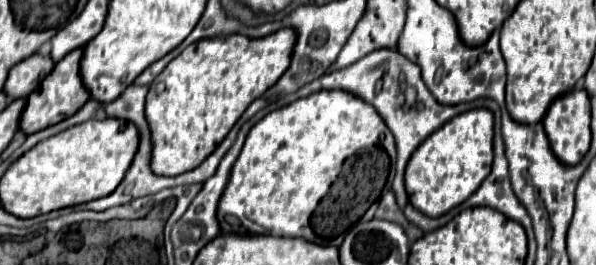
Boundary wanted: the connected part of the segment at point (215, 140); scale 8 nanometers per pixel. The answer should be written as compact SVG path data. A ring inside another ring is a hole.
M290 29L262 39L214 37L188 45L172 59L158 77L166 89L162 93L152 89L146 95L146 121L152 135L150 169L154 175L176 177L196 169L228 135L246 107L288 69L294 43L294 31Z

